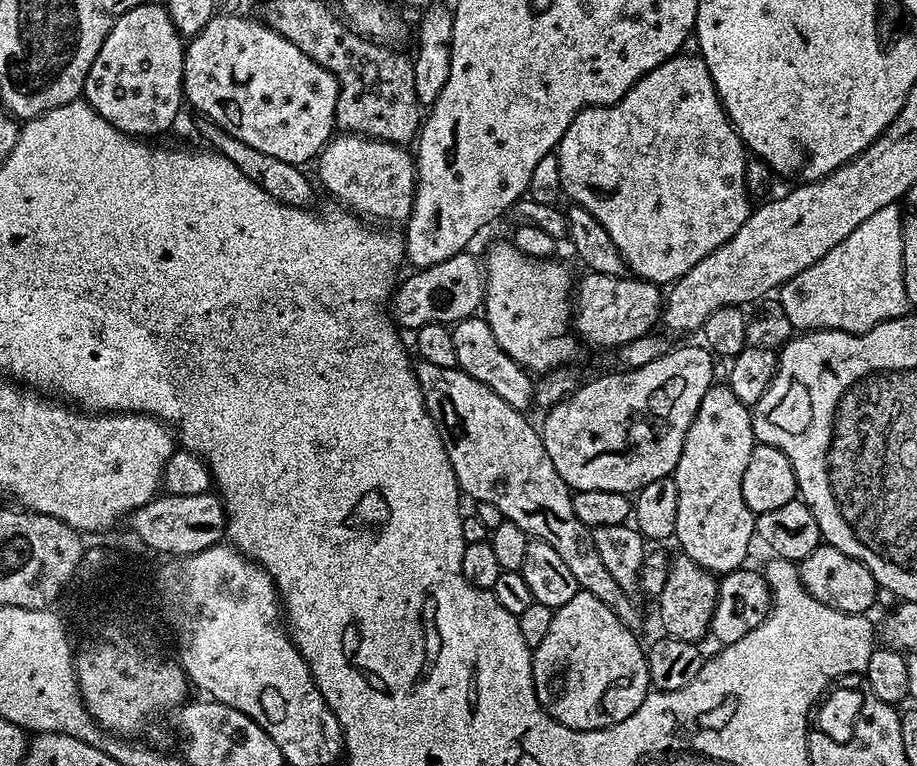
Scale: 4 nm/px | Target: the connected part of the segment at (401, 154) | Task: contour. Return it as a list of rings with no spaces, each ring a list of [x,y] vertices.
[[[340,134],[325,144],[318,157],[319,164],[320,180],[324,183],[325,190],[334,199],[341,200],[344,203],[341,205],[357,217],[367,218],[372,222],[385,220],[388,224],[403,225],[412,213],[412,203],[416,197],[416,162],[413,153],[407,147],[385,140],[373,140],[370,136]]]

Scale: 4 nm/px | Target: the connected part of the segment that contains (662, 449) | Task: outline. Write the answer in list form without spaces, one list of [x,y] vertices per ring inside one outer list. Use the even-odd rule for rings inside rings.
[[[697,344],[669,347],[662,358],[654,358],[654,362],[646,362],[646,366],[638,366],[629,372],[600,374],[597,380],[581,383],[572,395],[547,409],[545,416],[548,417],[544,420],[544,428],[542,426],[546,454],[570,489],[635,494],[646,482],[675,473],[682,454],[682,442],[686,442],[686,430],[690,430],[690,422],[694,422],[694,414],[698,414],[706,390],[714,383],[713,353]]]

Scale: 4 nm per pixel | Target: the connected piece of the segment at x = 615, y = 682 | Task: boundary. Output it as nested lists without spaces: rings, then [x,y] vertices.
[[[578,590],[566,606],[553,611],[550,631],[532,653],[532,677],[540,709],[574,730],[609,728],[622,718],[630,718],[650,691],[646,648],[636,637],[610,606]]]

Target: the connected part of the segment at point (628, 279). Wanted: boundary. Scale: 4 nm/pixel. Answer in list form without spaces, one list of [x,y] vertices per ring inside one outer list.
[[[588,272],[579,277],[574,288],[574,332],[581,341],[593,344],[599,350],[615,350],[626,342],[634,342],[634,338],[642,338],[653,331],[655,324],[662,320],[662,288],[649,280],[641,280],[631,274],[611,276]]]

